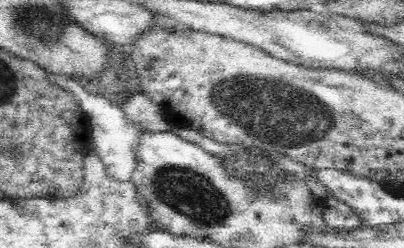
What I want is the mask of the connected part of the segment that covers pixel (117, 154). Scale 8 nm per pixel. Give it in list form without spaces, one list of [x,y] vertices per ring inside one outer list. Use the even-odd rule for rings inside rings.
[[[48,74],[48,79],[60,85],[63,89],[74,93],[79,100],[82,111],[88,115],[91,125],[91,137],[93,140],[93,152],[100,159],[106,176],[118,182],[133,182],[132,174],[136,168],[136,148],[147,132],[144,127],[136,121],[126,121],[119,116],[118,109],[111,104],[111,101],[100,95],[89,94],[82,86],[71,78]]]

